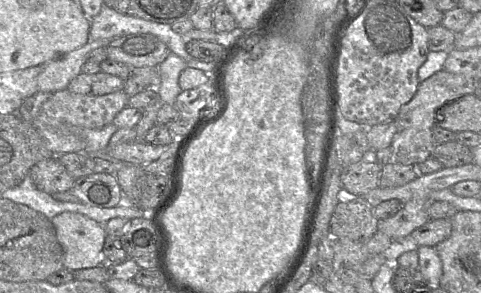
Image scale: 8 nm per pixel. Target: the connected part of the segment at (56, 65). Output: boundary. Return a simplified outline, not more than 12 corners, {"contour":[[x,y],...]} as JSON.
{"contour":[[114,38],[88,40],[80,48],[45,63],[37,89],[67,89],[88,54]]}

